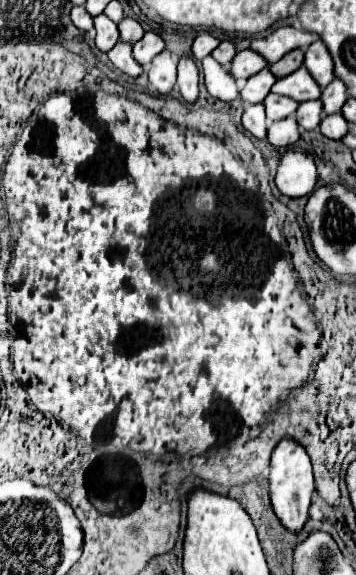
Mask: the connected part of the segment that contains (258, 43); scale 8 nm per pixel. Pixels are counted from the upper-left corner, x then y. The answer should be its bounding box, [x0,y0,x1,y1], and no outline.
[250,27,318,65]

